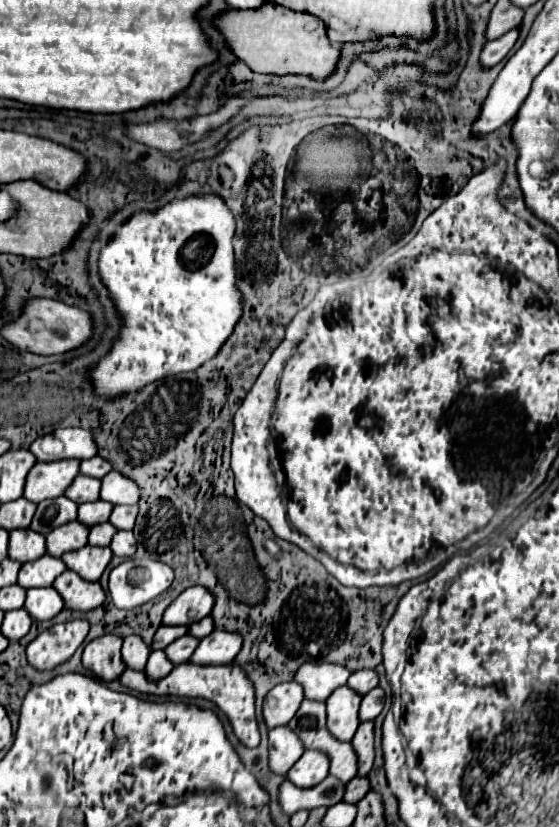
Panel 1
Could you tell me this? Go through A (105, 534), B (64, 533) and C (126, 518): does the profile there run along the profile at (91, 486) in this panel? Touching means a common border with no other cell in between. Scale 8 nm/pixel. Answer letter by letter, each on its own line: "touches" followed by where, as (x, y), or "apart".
A: apart
B: apart
C: apart

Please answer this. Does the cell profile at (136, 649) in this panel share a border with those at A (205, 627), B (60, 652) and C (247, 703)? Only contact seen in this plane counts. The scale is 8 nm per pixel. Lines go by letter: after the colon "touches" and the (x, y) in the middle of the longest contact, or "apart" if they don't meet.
A: apart
B: apart
C: touches (135, 668)

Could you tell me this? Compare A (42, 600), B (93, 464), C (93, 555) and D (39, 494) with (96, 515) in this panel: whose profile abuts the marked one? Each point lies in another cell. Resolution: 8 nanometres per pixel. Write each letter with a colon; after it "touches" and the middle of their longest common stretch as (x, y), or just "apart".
A: apart
B: apart
C: apart
D: apart

